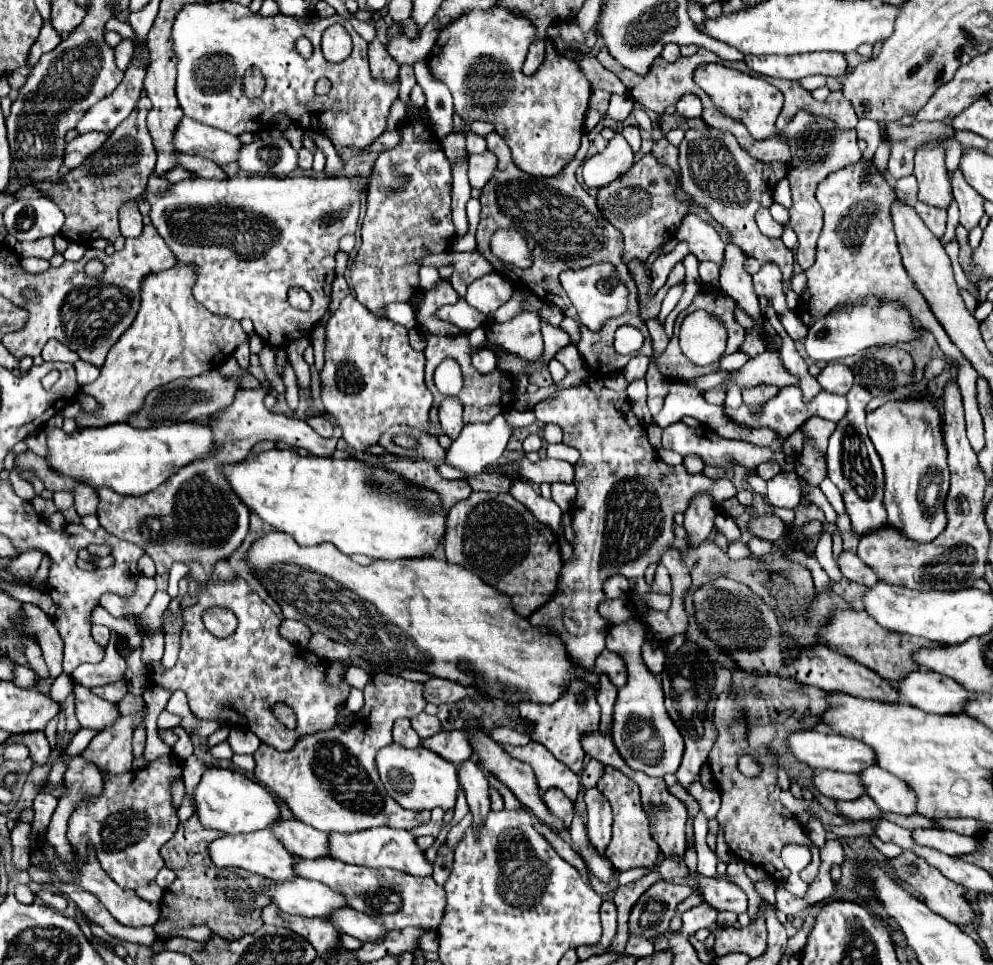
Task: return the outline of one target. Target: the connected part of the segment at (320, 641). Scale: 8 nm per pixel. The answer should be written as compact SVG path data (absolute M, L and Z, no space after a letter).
M320 633L312 635L308 649L310 649L314 655L318 655L318 657L322 657L322 659L328 659L328 661L346 659L346 657L352 655L352 651L350 651L348 645L336 643L336 641L332 641L332 639L328 639L326 635L320 635Z

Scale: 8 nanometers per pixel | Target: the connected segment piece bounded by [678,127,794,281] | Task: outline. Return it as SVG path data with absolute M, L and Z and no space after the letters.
M712 127L704 131L686 131L682 149L678 147L678 163L682 191L690 197L692 205L708 211L716 223L726 227L732 243L736 243L748 257L758 259L760 265L776 263L782 271L782 281L788 281L794 265L792 251L782 243L782 239L764 237L754 221L754 213L760 207L769 208L774 203L774 191L768 183L774 183L776 189L778 181L786 175L786 163L760 163L740 147L732 133Z

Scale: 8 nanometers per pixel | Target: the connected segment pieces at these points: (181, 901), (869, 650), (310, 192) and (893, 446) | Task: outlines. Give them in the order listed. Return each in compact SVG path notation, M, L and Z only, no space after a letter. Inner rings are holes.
M192 815L188 821L178 825L176 835L162 847L162 859L166 867L176 871L176 881L165 890L160 905L162 915L154 925L158 935L168 933L170 929L206 925L226 941L234 941L244 935L252 935L262 927L262 909L270 903L270 897L232 883L264 883L266 879L238 867L216 867L208 855L208 845L222 835L224 833L220 831L206 829L200 825L198 815Z
M844 609L844 611L834 611L834 617L826 627L820 629L820 641L830 647L842 649L848 657L854 661L870 667L884 679L904 679L904 675L912 671L920 671L920 665L912 659L912 655L924 647L944 647L940 643L928 641L928 639L918 639L910 637L904 633L888 631L876 623L874 617L870 617L866 611L854 611L854 609Z
M306 175L296 177L234 177L234 179L186 179L172 183L162 195L146 193L152 207L152 225L168 243L170 251L184 265L196 267L196 283L192 293L214 315L232 319L250 317L256 335L270 347L286 347L296 335L310 335L314 325L324 317L330 303L330 289L334 281L334 255L338 241L356 231L360 197L368 189L364 177L332 177L314 179ZM302 287L312 297L308 311L294 309L288 303L288 291Z
M934 399L886 403L866 415L866 429L884 467L888 527L902 531L916 543L930 543L946 527L944 503L950 489L948 453L940 431L940 411Z

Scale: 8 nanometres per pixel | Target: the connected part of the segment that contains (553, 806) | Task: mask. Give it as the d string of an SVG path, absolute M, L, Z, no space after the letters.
M548 789L544 795L542 795L544 803L548 805L548 809L566 823L566 827L570 827L572 823L572 817L574 817L574 803L560 791L560 789Z

